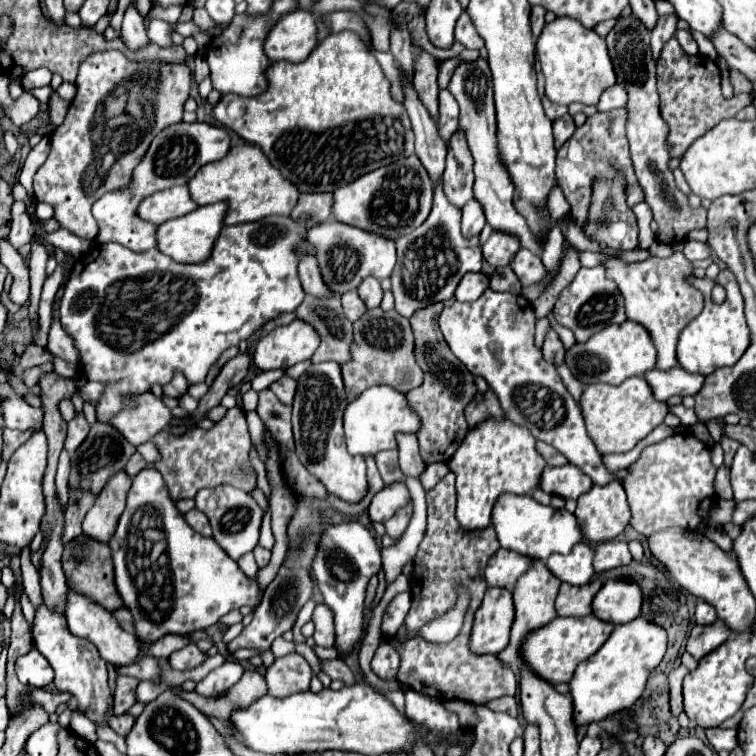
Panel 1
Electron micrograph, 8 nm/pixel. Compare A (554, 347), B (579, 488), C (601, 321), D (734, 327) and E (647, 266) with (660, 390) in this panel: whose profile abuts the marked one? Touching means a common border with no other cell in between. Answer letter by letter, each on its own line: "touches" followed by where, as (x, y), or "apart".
A: apart
B: apart
C: apart
D: touches (691, 372)
E: touches (666, 369)

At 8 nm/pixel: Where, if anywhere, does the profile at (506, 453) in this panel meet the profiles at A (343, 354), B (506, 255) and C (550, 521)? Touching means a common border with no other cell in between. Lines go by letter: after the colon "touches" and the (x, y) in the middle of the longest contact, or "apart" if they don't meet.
A: apart
B: apart
C: touches (499, 496)

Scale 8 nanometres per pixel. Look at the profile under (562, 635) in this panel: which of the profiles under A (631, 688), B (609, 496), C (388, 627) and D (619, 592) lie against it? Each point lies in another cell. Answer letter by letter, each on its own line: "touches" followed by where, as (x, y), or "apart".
A: touches (593, 654)
B: apart
C: apart
D: touches (602, 620)

